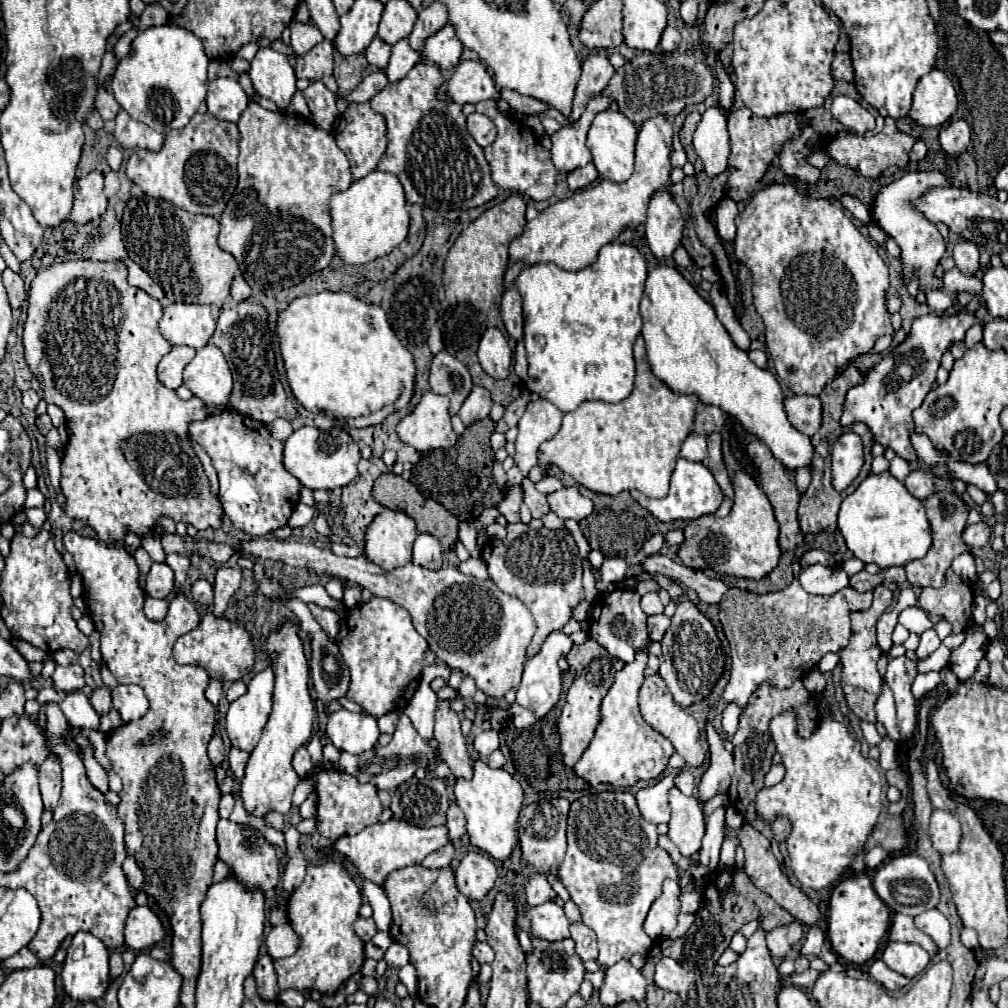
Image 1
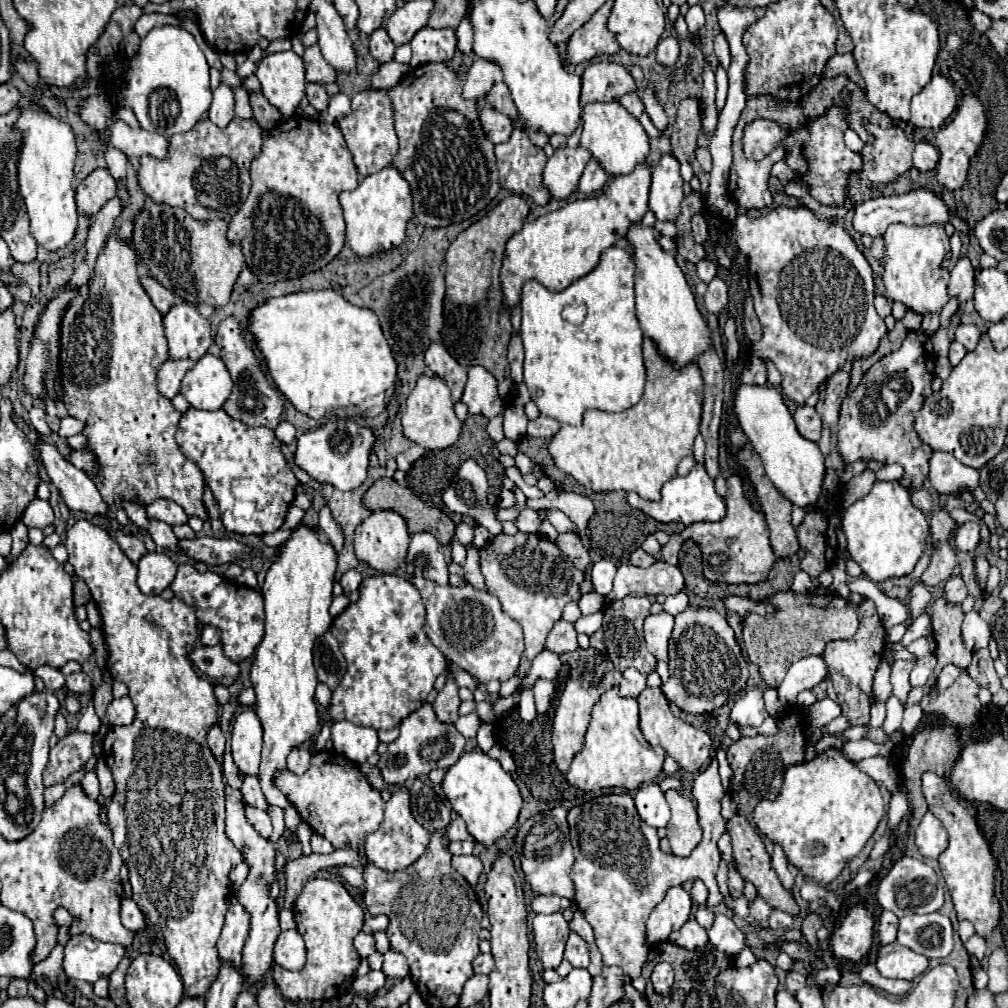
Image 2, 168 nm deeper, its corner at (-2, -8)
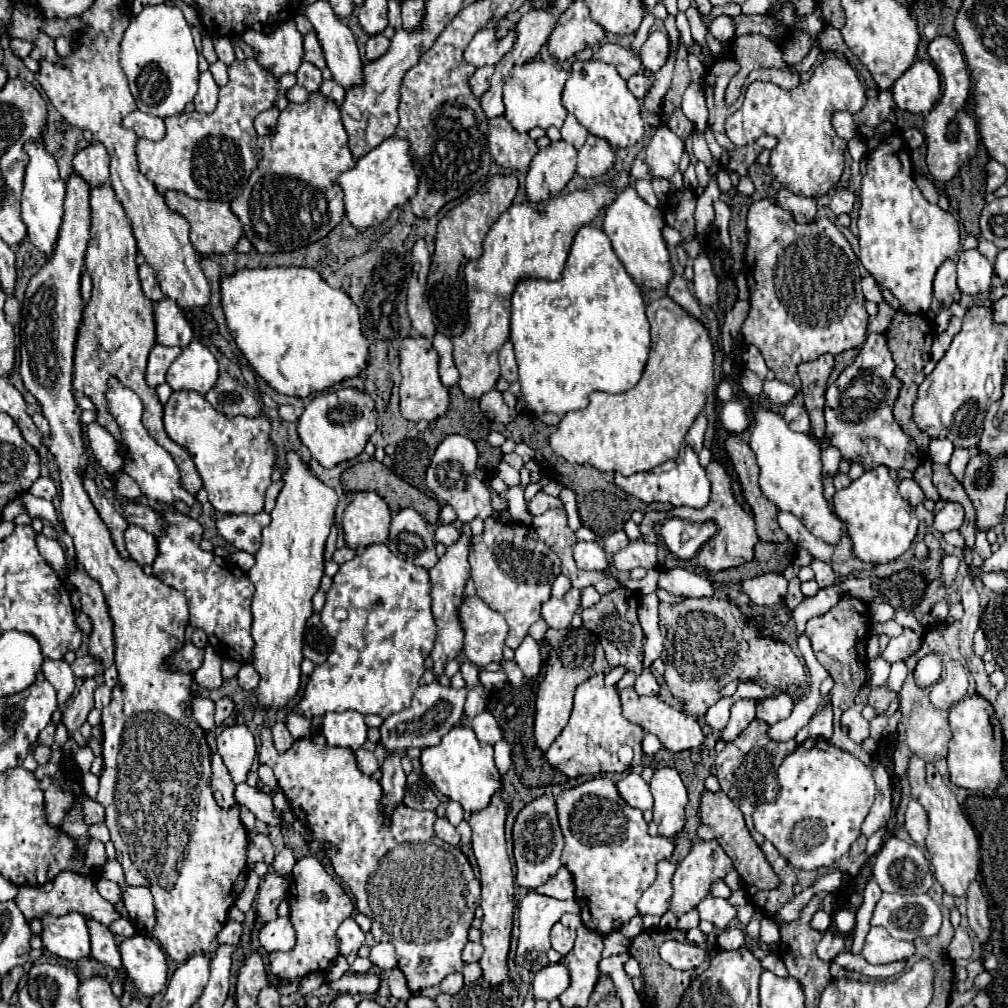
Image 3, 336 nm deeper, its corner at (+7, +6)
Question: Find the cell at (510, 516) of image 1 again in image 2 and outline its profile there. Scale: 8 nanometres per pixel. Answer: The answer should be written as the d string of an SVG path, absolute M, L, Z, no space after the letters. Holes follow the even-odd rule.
M522 510L522 512L518 512L514 524L516 524L516 528L520 532L532 532L532 534L536 534L538 528L540 528L540 518L538 518L538 514L534 510Z

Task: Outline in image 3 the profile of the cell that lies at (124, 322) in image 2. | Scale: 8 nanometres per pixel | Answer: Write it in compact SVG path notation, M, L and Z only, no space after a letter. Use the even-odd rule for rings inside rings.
M109 184L91 188L91 240L85 256L85 270L93 280L93 294L83 310L83 324L79 328L79 338L75 346L75 374L73 390L83 392L97 406L97 422L105 426L121 444L121 432L113 416L105 406L107 380L117 376L127 388L131 388L143 402L143 424L149 434L175 458L181 470L181 484L185 490L195 494L201 488L201 476L185 448L175 444L163 428L163 406L151 386L147 386L143 376L143 366L147 356L155 346L155 322L153 322L153 302L145 298L141 282L137 276L137 244L131 232L131 224L123 212L123 206L115 198Z

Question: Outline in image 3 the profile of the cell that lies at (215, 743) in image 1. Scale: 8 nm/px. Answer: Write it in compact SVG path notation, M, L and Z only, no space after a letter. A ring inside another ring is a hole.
M203 696L191 698L191 716L203 730L211 730L215 726L213 714L215 714L215 704L211 698L203 698Z

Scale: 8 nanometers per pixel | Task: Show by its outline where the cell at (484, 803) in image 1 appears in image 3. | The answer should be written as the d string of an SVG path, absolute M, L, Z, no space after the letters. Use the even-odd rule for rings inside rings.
M455 726L437 746L423 748L421 770L443 796L459 802L467 814L483 810L491 796L501 788L501 776L493 762L493 746L481 746L469 726Z

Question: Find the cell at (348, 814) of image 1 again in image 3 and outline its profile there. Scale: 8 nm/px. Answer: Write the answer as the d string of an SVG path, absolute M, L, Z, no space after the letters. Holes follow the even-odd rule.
M263 728L259 762L271 766L295 818L311 830L311 852L325 850L325 854L333 862L335 874L353 892L357 910L365 914L373 924L373 938L389 940L395 946L399 968L405 974L409 990L419 992L421 988L439 984L451 972L461 972L465 964L461 960L461 952L469 942L467 930L471 926L475 908L481 902L481 884L475 878L467 856L457 846L451 848L451 844L443 844L443 840L435 836L433 824L437 820L437 814L429 810L413 810L405 804L399 804L385 814L385 808L381 806L381 784L365 776L357 768L357 760L351 748L329 746L323 734L311 734L307 738L295 740L293 746L281 754L273 746L271 730ZM323 842L331 844L333 848L321 848Z

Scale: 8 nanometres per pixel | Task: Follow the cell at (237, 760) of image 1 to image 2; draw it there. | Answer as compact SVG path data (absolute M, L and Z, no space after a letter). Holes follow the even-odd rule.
M244 776L244 784L242 784L240 790L242 790L242 796L244 796L246 804L250 804L254 808L260 808L260 810L268 808L268 802L262 796L262 790L260 790L260 784L258 784L256 776Z

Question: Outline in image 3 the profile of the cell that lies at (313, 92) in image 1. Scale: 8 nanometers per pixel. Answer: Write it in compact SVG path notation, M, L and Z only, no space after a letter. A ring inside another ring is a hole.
M303 62L297 70L297 84L303 86L307 92L317 92L321 82L321 70L315 68L311 62Z

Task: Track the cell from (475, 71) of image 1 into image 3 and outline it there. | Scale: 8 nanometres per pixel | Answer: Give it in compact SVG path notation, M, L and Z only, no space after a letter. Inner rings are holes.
M509 18L499 20L495 26L491 28L483 28L479 30L473 40L469 42L469 46L465 48L465 60L475 64L477 68L485 66L485 64L497 64L515 44L515 24ZM499 28L507 28L507 36L503 36L503 40L499 40L495 36L495 32Z

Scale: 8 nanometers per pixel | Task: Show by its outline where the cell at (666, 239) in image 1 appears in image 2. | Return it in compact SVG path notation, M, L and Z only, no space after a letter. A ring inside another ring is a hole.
M664 154L662 160L652 170L650 186L650 212L654 212L660 222L676 222L680 216L682 202L682 178L680 164L676 158Z

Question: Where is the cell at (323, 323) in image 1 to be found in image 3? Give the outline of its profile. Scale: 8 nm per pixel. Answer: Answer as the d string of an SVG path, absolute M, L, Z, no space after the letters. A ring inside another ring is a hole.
M239 268L231 276L221 278L221 306L237 348L247 358L253 372L279 394L305 398L323 392L345 378L357 376L369 362L369 342L361 332L357 306L343 290L331 288L311 268Z

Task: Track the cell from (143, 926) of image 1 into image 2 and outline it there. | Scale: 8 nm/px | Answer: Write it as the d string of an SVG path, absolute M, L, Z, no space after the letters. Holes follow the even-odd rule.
M124 898L120 914L122 914L122 924L124 924L126 930L130 930L132 934L146 932L146 918L144 918L142 910L138 908L138 904L134 900Z

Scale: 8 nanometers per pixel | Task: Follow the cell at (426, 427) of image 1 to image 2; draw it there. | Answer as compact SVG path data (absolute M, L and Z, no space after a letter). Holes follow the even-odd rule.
M420 376L416 388L406 400L406 412L402 414L402 430L404 436L426 450L444 450L456 444L460 436L462 422L454 414L454 402L448 386L436 376Z

